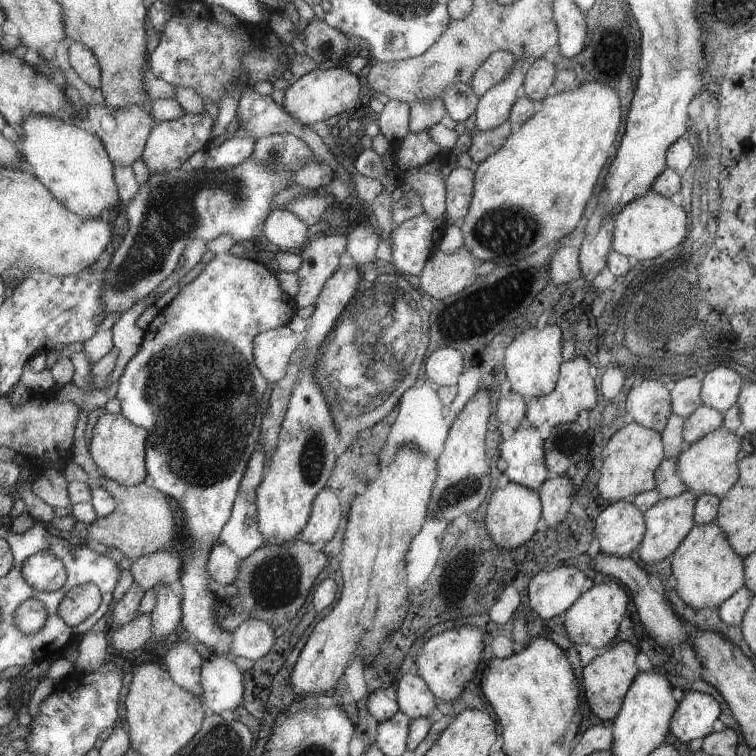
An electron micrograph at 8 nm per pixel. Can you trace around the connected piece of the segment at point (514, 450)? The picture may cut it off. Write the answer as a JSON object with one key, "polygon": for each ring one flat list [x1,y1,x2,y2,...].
{"polygon":[[525,422,499,444,499,454,507,462,507,478,515,484,539,490,549,480,549,466,545,462,545,442,535,426]]}

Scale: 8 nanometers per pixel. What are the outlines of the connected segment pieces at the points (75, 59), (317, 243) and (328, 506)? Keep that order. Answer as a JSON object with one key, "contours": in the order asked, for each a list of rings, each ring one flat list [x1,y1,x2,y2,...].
{"contours":[[[73,42,73,46,69,48,69,64,83,82,87,82,93,90,101,90,103,84,101,62,87,44]],[[329,234,327,238,323,236,317,236,313,238,301,252,303,256,303,268,297,272,299,274,299,292,295,296,295,304,297,304,297,310,299,308,305,308,305,306,315,306,323,288,327,286,327,282,341,270,341,256,343,252,347,252,347,244,349,244,349,238,345,234]],[[325,488,313,502,313,516,305,526,305,530,301,532,301,538,311,544,315,544,317,540,329,542,339,532,341,520,343,520,341,502,333,490]]]}

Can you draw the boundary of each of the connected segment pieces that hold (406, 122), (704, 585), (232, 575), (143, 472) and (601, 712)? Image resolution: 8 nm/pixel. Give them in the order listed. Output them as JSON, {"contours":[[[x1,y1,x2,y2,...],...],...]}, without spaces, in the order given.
{"contours":[[[389,100,381,118,379,118,379,126,383,130,383,134,391,140,391,142,401,142,403,138,407,138,407,134,411,134,411,120,413,120,413,106,401,100]],[[703,494,695,502,693,518,695,528,685,536,681,546,669,556,671,560,671,576,675,580,675,594,681,598,681,602,693,610,717,610,725,600,729,600,735,592,741,592,745,574,741,564,741,558,735,554,735,550,729,546,725,534,715,522,719,510,719,498,711,494]],[[217,544,211,550,209,562,207,562,207,572,215,582,221,584,233,584,239,576,239,568,241,568,241,558,225,544]],[[103,414,91,436,91,456,99,468,99,472,113,482,123,486,139,486,147,482,147,448,149,448,149,432,145,428,135,426,123,414]],[[619,642,613,648,605,650,601,656,593,658,587,666,583,666,581,688,583,688,585,702,587,702,585,708,589,708,595,718,613,720,613,716,619,714,619,710,623,706,623,696,627,696,625,692,629,692,635,678,639,676,637,668,635,668,635,654,637,654,637,650,633,648,631,642]]]}

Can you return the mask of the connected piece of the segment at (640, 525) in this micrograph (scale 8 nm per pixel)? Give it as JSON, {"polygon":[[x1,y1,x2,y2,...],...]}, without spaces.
{"polygon":[[629,500,609,502,595,518,593,538,599,540,601,554,629,558,645,538,645,516]]}

